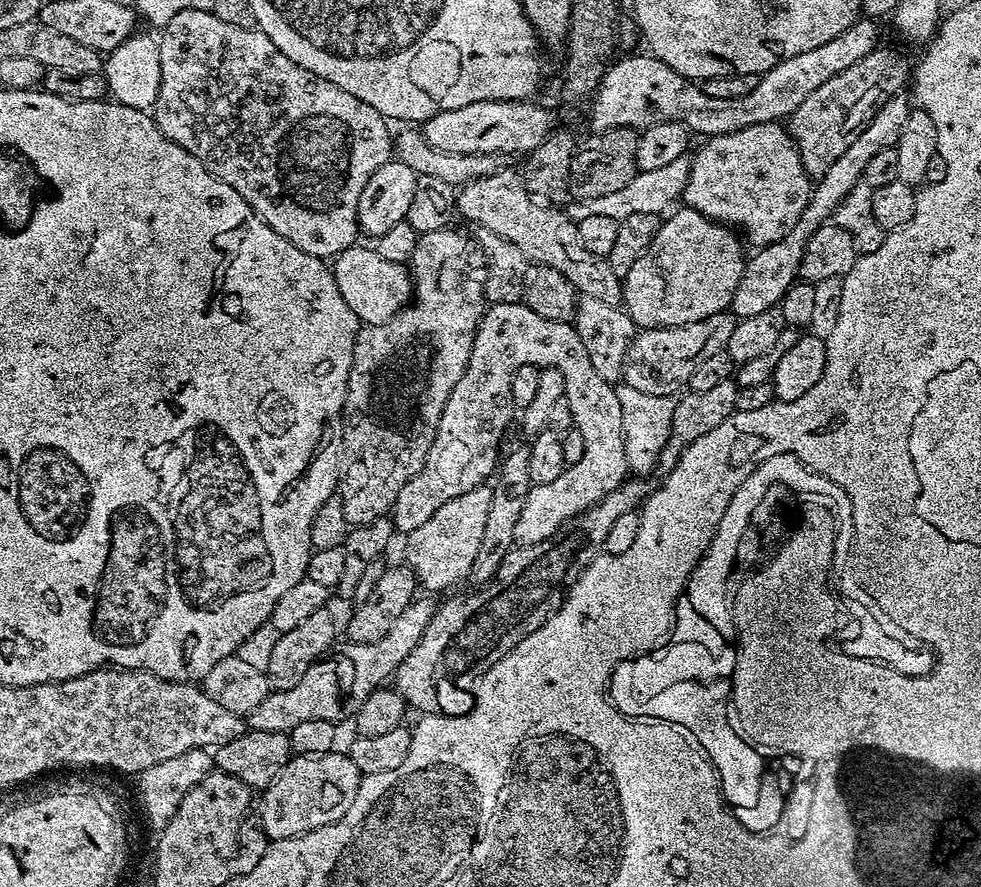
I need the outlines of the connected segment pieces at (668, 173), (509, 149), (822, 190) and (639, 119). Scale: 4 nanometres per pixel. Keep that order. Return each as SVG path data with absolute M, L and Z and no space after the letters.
M683 155L674 158L674 162L669 162L667 166L661 166L659 170L637 171L636 176L630 178L630 182L626 182L626 186L622 186L622 190L614 190L614 194L605 194L603 198L573 199L567 205L566 211L569 218L577 222L592 222L595 220L619 222L622 218L630 218L630 214L660 216L667 213L681 199L686 182L690 178L691 165L691 159L687 155Z
M531 99L470 102L470 106L458 106L458 110L442 110L438 114L434 114L429 120L423 121L422 131L426 142L430 142L430 146L434 146L434 150L446 154L486 154L504 158L518 155L517 157L519 157L521 154L534 151L558 124L558 121L552 117L550 109L532 103L536 102Z
M897 94L887 100L878 110L878 114L874 114L874 118L870 118L870 122L862 130L862 134L858 134L858 138L854 138L854 142L850 142L850 146L846 146L846 150L836 159L834 166L830 166L830 170L826 170L826 174L822 174L815 181L812 196L806 202L806 210L802 210L802 218L798 218L798 222L794 222L794 230L790 230L790 234L786 234L786 238L778 238L778 242L770 242L765 248L755 249L747 257L742 278L738 282L738 290L734 290L734 298L730 305L733 316L743 318L762 314L762 310L770 310L779 305L786 290L790 290L790 286L797 283L802 266L802 254L806 250L806 242L812 237L814 230L821 228L825 222L831 221L842 198L846 198L846 194L850 194L850 190L863 181L864 171L872 155L887 148L895 148L898 134L902 134L902 125L912 113L912 109L913 105L910 100L908 104L904 94Z
M861 18L855 20L838 38L830 38L830 42L825 42L823 46L817 46L814 50L805 50L802 54L794 54L794 58L786 58L778 62L770 71L760 76L758 86L754 90L749 90L746 94L741 94L738 98L714 98L701 90L699 83L687 80L682 74L670 70L666 62L662 62L651 54L644 56L624 56L613 59L608 65L606 74L602 82L590 97L592 105L588 108L588 124L592 132L605 132L611 128L634 128L642 129L646 126L654 126L654 122L678 122L686 126L689 133L700 135L700 138L717 136L718 134L734 134L734 130L742 130L746 126L758 126L759 124L775 124L787 121L789 116L818 90L818 86L823 86L825 82L830 82L834 74L842 74L842 70L847 70L854 66L854 62L866 58L878 46L876 40L877 21L872 18Z

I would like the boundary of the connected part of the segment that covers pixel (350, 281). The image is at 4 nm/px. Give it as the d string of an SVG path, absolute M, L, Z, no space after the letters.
M353 246L342 250L331 261L330 267L338 282L343 303L354 310L361 325L381 324L392 320L401 312L414 295L412 273L405 265L398 262L386 262L378 255L375 247L360 248Z

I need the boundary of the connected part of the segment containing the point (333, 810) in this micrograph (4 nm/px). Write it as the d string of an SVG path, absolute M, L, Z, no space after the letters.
M340 750L321 756L293 755L286 766L282 766L278 778L263 789L259 805L264 833L269 841L275 842L318 830L330 822L338 822L338 818L350 810L361 779L362 774L351 755L344 753L343 756Z

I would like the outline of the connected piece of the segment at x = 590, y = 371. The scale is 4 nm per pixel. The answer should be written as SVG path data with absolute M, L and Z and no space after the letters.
M523 302L519 304L493 304L485 307L484 317L478 322L476 333L474 334L474 346L470 350L470 362L466 366L462 378L458 378L458 386L454 386L450 398L446 398L446 410L442 410L442 418L438 422L438 430L434 434L434 442L430 446L430 454L426 454L426 462L422 466L422 470L418 470L418 474L414 474L414 478L410 478L406 482L406 486L402 486L402 490L398 490L398 498L394 502L394 506L390 513L392 527L397 533L401 532L401 534L407 534L414 530L418 530L418 526L423 526L441 506L446 506L446 502L450 502L450 498L458 498L470 490L481 487L481 485L495 473L498 467L498 461L502 456L502 451L500 452L500 439L503 438L504 431L507 430L508 423L512 420L512 412L514 413L512 395L510 394L510 378L514 374L514 370L518 370L518 366L530 366L531 364L538 369L557 368L559 372L570 374L570 400L574 405L572 409L572 423L575 427L580 429L584 453L579 462L574 462L573 464L569 464L567 468L564 468L562 474L558 474L558 479L556 479L555 482L546 482L546 486L533 484L530 494L526 494L526 502L522 509L522 515L518 518L518 522L514 529L515 547L538 546L538 542L546 542L546 538L553 536L566 521L570 518L574 518L578 513L584 512L592 504L599 504L602 498L606 498L606 494L610 494L610 490L614 490L618 485L623 484L625 480L629 479L630 472L628 471L630 471L630 465L626 458L626 434L622 426L622 406L618 402L618 394L616 393L615 387L611 384L607 384L594 370L594 365L590 363L590 357L586 354L586 346L582 346L582 338L578 338L575 327L573 327L571 323L563 324L562 322L554 322L550 318L542 318L542 314L534 314L534 310L530 310L527 304Z

